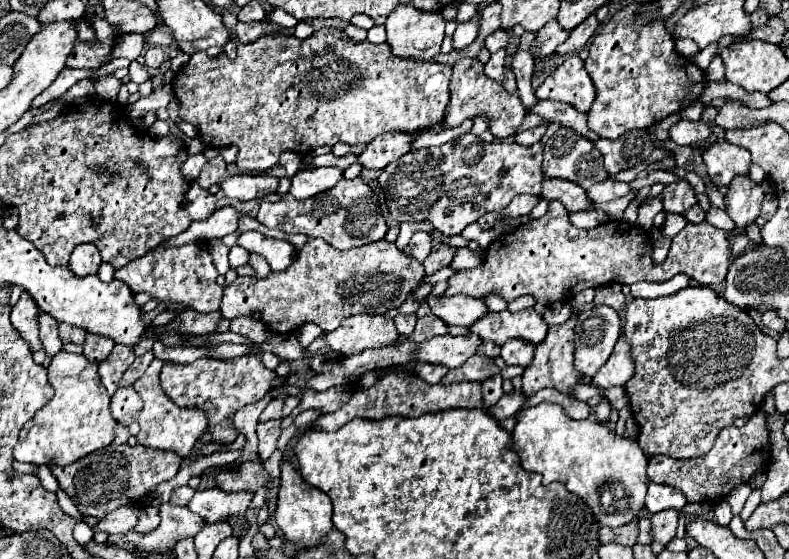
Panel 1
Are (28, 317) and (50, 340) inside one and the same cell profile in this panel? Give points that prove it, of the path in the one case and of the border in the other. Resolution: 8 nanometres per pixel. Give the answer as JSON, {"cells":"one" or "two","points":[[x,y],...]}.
{"cells":"two","points":[[41,312],[38,321],[39,336],[42,340],[43,348]]}

